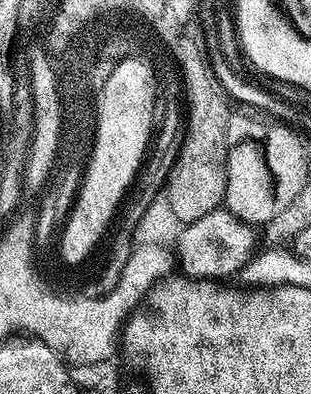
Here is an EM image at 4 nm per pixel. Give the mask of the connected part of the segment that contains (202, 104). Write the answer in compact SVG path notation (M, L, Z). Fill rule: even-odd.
M182 57L180 77L186 84L186 105L184 104L184 132L178 154L170 168L170 174L164 186L164 196L168 199L172 211L181 224L195 222L214 209L219 208L226 200L228 183L228 123L231 100L226 96L220 79L212 71L207 57Z

